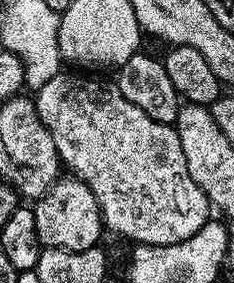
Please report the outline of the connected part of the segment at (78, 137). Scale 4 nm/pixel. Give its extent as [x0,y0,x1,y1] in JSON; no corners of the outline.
[33,71,213,246]

